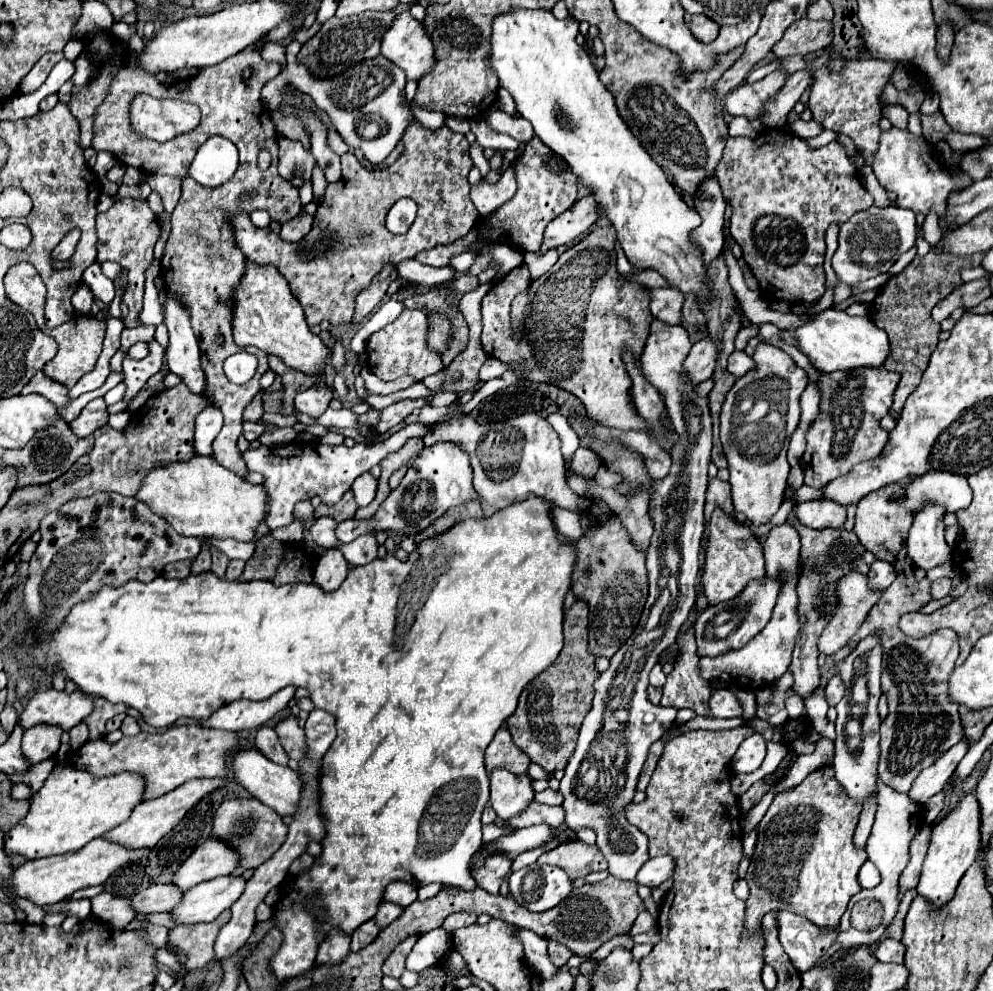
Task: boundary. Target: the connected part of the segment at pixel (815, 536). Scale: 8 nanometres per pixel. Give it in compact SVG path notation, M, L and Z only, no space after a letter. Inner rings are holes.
M795 508L789 512L789 522L795 524L795 530L799 532L801 538L801 560L803 560L803 572L797 584L797 594L799 594L799 616L801 616L801 632L793 650L793 662L791 670L795 674L795 684L793 690L799 696L811 694L819 686L819 666L817 666L817 640L819 634L825 630L827 622L831 620L831 614L835 614L839 598L835 594L835 586L839 584L839 578L847 576L853 572L853 564L861 560L861 554L865 552L863 544L855 538L853 532L847 530L811 530L803 524L797 522L795 518Z

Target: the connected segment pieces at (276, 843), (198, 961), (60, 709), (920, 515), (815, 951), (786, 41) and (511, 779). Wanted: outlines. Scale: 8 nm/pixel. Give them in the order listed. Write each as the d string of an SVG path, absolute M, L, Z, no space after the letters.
M231 798L217 808L211 834L223 838L229 846L239 850L243 868L257 868L265 860L269 860L273 852L285 842L287 826L283 824L281 816L275 814L275 810L263 806L263 802L259 802L257 798Z
M225 910L215 922L201 922L195 926L175 926L169 934L169 942L187 952L187 958L179 958L179 962L185 966L187 972L195 968L203 968L207 962L215 956L215 938L219 930L231 920L231 912Z
M53 688L41 690L29 700L19 718L19 724L23 726L23 730L43 722L57 724L63 726L63 730L69 730L87 718L93 708L93 700L93 696L81 694L81 690L75 690L71 694L65 690L57 692Z
M939 504L923 506L923 510L915 512L907 538L907 554L923 570L951 560L951 550L945 542L945 514L945 506Z
M779 912L779 942L799 972L815 966L831 948L839 930L817 928L807 918L793 912Z
M807 16L793 22L783 38L773 46L775 56L809 54L825 48L833 40L833 24L829 20L811 20Z
M493 770L491 778L491 806L501 820L511 820L527 810L533 802L533 788L529 776L515 776L507 770Z

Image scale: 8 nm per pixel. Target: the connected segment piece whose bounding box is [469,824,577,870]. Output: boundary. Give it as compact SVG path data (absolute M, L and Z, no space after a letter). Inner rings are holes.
M539 824L539 826L531 826L531 828L519 828L519 830L513 830L507 836L501 836L499 840L483 844L477 850L477 854L471 858L469 870L473 870L479 860L489 858L491 854L507 854L507 858L515 860L519 854L523 854L527 850L543 848L545 844L549 844L553 840L559 840L559 842L577 840L577 834L573 830L569 830L569 828L555 830L555 828L547 826L547 824Z

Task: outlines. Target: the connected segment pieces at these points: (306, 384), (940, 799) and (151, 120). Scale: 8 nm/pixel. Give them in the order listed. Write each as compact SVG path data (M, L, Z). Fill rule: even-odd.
M269 356L269 366L275 374L281 376L281 382L283 382L283 404L281 404L281 414L283 416L291 416L295 412L293 408L293 398L297 394L297 390L307 390L315 384L315 378L311 376L305 376L301 374L299 370L291 370L287 368L279 358L275 356Z
M945 790L932 796L925 804L924 822L933 824L944 806Z
M139 94L133 98L131 108L129 108L129 118L131 118L131 130L137 130L137 134L143 134L151 140L157 142L167 142L171 138L175 138L177 134L189 132L193 130L199 120L197 116L201 116L197 106L191 106L189 102L179 102L179 100L157 100L153 96L147 94Z

